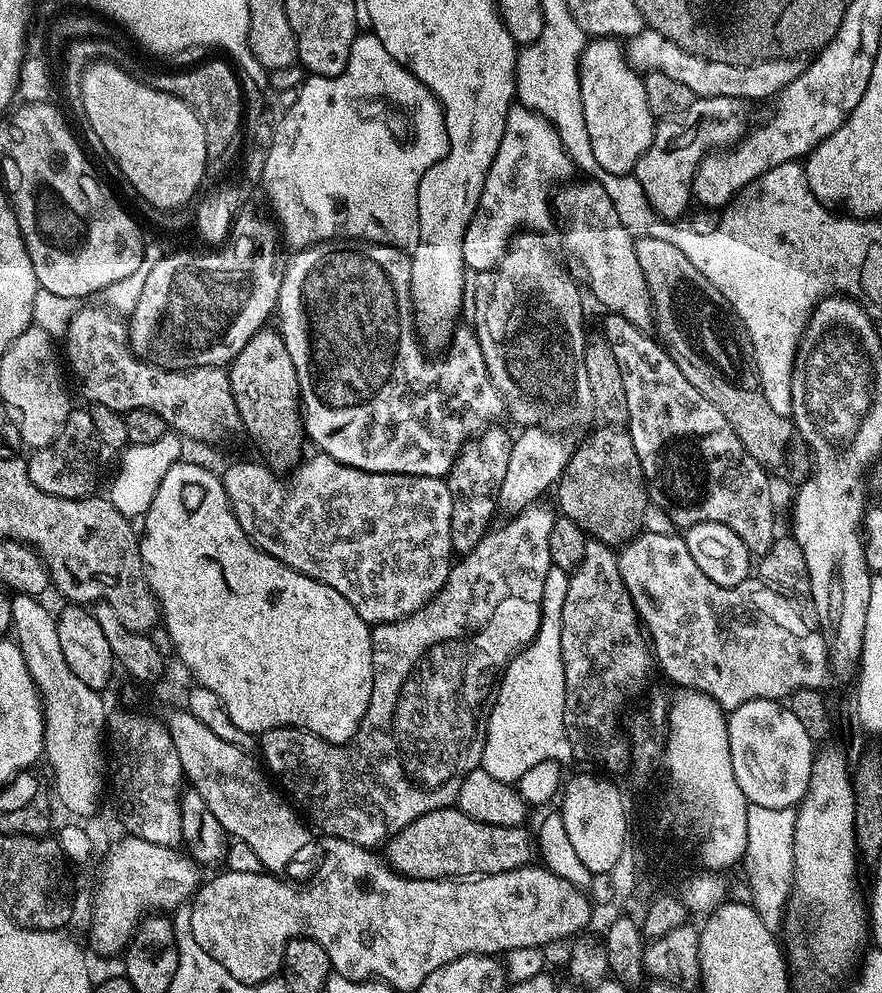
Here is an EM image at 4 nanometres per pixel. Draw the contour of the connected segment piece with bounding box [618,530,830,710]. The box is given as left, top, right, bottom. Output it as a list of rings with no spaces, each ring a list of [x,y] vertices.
[[[645,531],[619,551],[618,559],[623,582],[627,587],[628,593],[632,596],[632,601],[636,606],[636,613],[640,617],[647,635],[650,637],[659,671],[661,673],[664,671],[674,683],[680,684],[676,686],[681,689],[713,696],[720,703],[721,708],[731,710],[742,706],[742,702],[750,702],[751,700],[783,701],[785,699],[784,696],[790,695],[791,692],[800,692],[803,688],[808,688],[807,690],[819,689],[821,687],[820,683],[824,679],[829,679],[828,652],[824,639],[813,625],[813,629],[808,625],[807,618],[792,605],[795,603],[789,597],[770,590],[770,586],[760,583],[759,579],[756,578],[744,580],[733,588],[718,586],[718,582],[710,582],[710,578],[706,578],[706,574],[702,574],[702,570],[698,570],[698,562],[694,562],[694,558],[690,558],[690,550],[686,546],[683,535],[671,536],[668,532]]]

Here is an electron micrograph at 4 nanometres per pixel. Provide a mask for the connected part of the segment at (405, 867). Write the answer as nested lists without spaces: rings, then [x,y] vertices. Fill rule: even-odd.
[[[459,807],[435,808],[419,816],[410,826],[387,841],[386,863],[411,880],[447,880],[493,876],[518,870],[534,856],[534,840],[527,827],[490,826],[461,812]]]

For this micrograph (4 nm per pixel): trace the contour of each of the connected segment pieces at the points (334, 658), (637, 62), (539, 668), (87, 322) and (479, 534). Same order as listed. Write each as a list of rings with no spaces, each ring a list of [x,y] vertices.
[[[181,462],[169,470],[166,478],[162,480],[162,486],[158,488],[158,494],[154,494],[154,502],[150,502],[148,511],[144,513],[142,523],[144,523],[144,532],[142,528],[140,553],[152,592],[160,604],[162,628],[168,631],[168,636],[172,639],[181,662],[192,671],[192,676],[196,679],[193,681],[201,688],[214,690],[214,694],[222,698],[232,718],[232,724],[238,726],[240,730],[253,734],[275,728],[305,728],[315,736],[329,740],[331,744],[347,745],[351,742],[373,703],[372,628],[358,614],[358,610],[354,610],[354,606],[350,606],[350,602],[346,602],[346,598],[342,598],[338,590],[286,566],[270,554],[261,552],[244,533],[242,526],[238,526],[238,518],[234,518],[234,510],[226,498],[223,479],[200,464]]]
[[[645,27],[643,32],[631,37],[626,44],[626,55],[629,64],[641,74],[649,72],[661,72],[666,78],[674,78],[674,82],[683,82],[694,90],[698,98],[705,96],[721,96],[722,98],[738,98],[745,102],[752,100],[764,100],[767,96],[775,97],[790,82],[804,73],[806,64],[803,59],[793,58],[791,60],[767,60],[761,64],[742,66],[730,66],[726,62],[714,62],[704,60],[700,56],[690,54],[682,50],[670,38],[658,34],[654,29]]]
[[[556,634],[536,636],[524,651],[517,652],[498,681],[482,761],[486,774],[499,780],[519,782],[532,766],[539,763],[571,761],[572,744],[568,741],[564,722],[564,705],[567,702],[561,638]]]
[[[81,307],[68,324],[64,348],[62,344],[63,355],[68,355],[67,367],[76,371],[88,402],[110,406],[110,410],[121,414],[135,408],[152,410],[165,419],[173,433],[189,441],[216,444],[219,440],[232,440],[241,434],[238,406],[224,368],[190,368],[169,372],[167,368],[137,360],[128,344],[125,325],[121,321],[119,324],[116,321],[119,319],[107,307],[99,307]]]
[[[485,427],[479,436],[469,440],[460,455],[456,457],[456,461],[452,464],[452,471],[446,477],[448,489],[452,492],[452,550],[456,554],[470,552],[478,542],[482,542],[484,535],[493,527],[492,515],[498,512],[498,497],[502,482],[506,478],[506,468],[510,466],[513,437],[508,436],[506,429],[496,427]]]

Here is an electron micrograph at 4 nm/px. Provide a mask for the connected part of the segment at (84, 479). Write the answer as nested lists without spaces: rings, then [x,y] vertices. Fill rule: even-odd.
[[[71,409],[63,429],[49,445],[37,449],[29,457],[28,473],[31,481],[44,493],[54,494],[56,497],[80,499],[91,495],[97,488],[98,466],[96,458],[102,445],[94,429],[91,411],[87,409]]]

